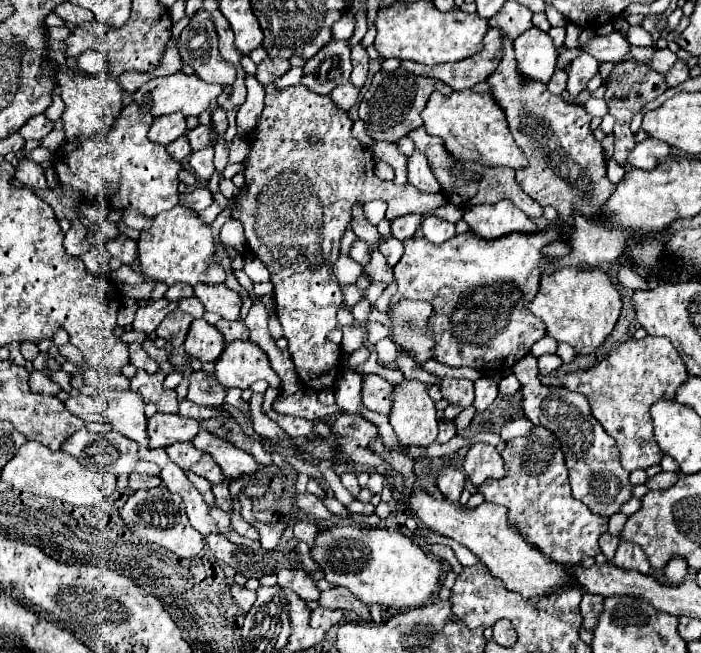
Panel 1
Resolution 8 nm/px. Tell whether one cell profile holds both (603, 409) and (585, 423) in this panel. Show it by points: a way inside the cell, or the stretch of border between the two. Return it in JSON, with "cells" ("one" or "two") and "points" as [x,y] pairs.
{"cells":"two","points":[[563,386],[574,393],[581,393],[586,397],[598,423],[616,441],[620,465],[630,472]]}

